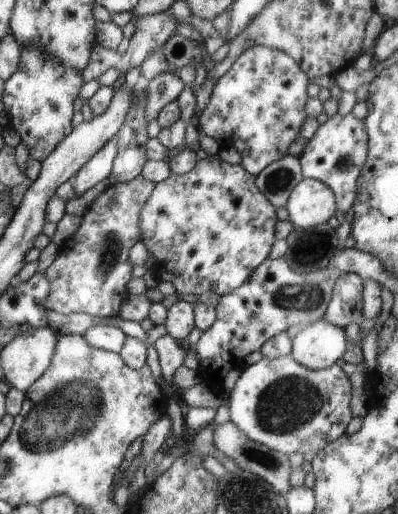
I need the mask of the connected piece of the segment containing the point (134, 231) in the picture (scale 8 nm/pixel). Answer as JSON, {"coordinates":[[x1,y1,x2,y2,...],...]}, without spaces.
{"coordinates":[[138,175,127,183,111,185,100,196,93,200,93,204,81,217,81,226,69,243,59,247,59,252,53,264,47,268,51,289,47,306,51,311,61,314,87,313,93,317,118,317,124,301,130,298,127,284,133,278,134,267,130,264,131,248,140,240,139,216,147,200,151,197,156,183,145,180]]}

